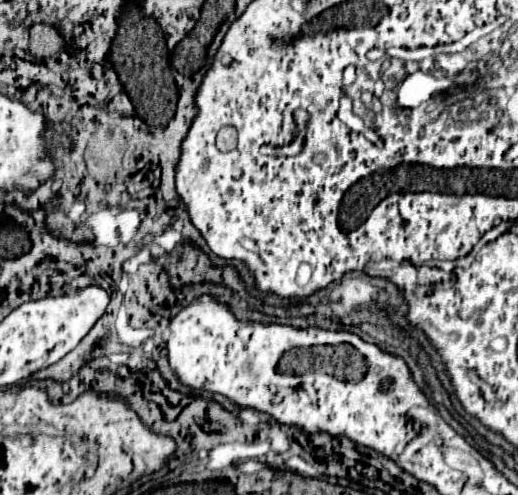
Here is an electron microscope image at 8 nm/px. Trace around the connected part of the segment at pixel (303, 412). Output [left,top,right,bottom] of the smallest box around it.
[166,295,428,461]

